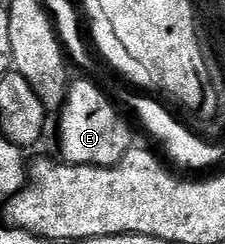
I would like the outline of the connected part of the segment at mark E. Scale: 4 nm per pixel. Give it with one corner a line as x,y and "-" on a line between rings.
70,81
61,117
61,154
66,163
75,166
116,166
134,145
129,126
109,103
109,98
93,82

